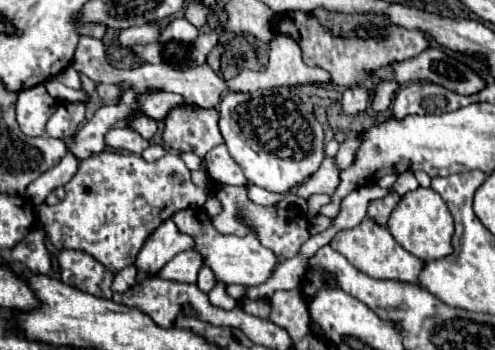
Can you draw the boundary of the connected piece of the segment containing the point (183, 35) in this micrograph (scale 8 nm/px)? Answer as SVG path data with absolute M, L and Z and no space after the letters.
M173 19L163 31L161 31L161 45L165 43L181 43L181 45L191 45L197 39L197 27L193 27L187 19Z

